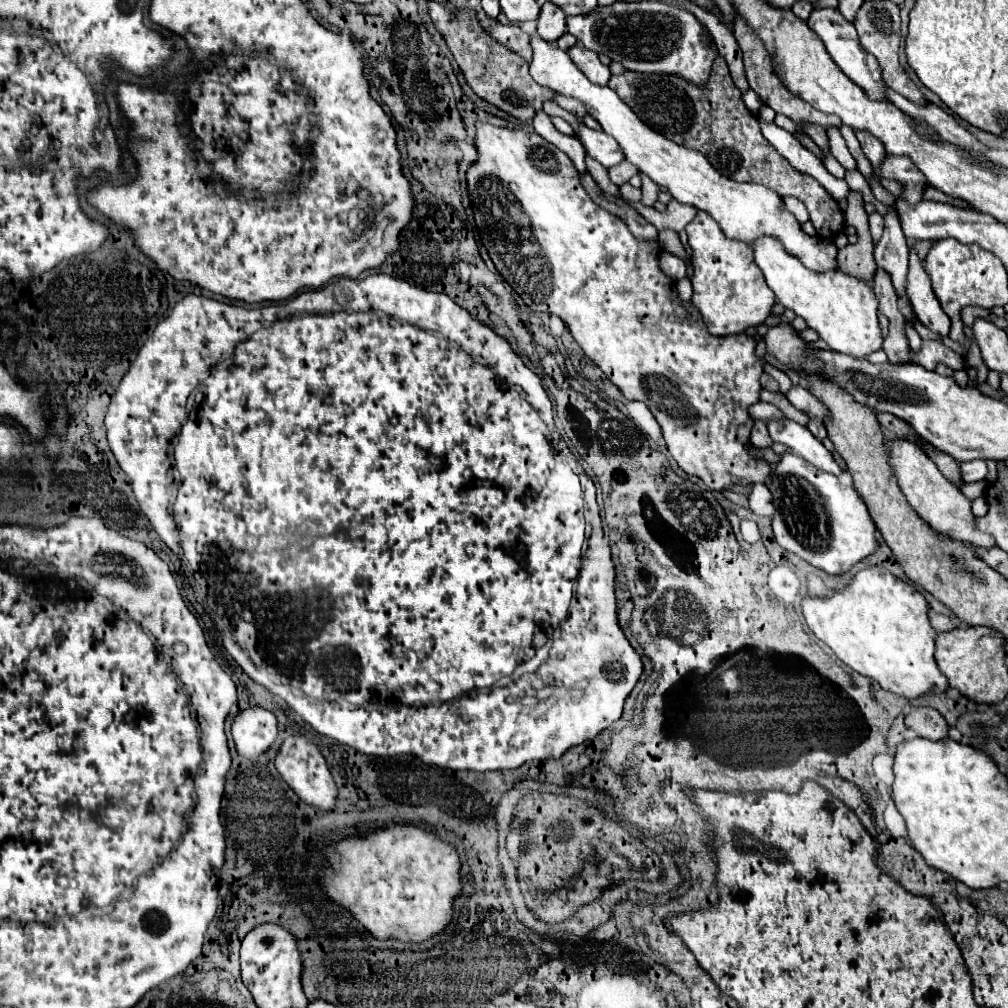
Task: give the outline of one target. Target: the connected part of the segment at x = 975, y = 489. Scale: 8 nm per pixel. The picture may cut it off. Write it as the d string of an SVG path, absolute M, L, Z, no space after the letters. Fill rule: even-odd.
M980 480L980 482L976 482L976 484L966 484L962 492L964 492L966 498L974 500L974 498L978 498L978 496L984 496L984 492L986 492L988 486L990 486L988 480Z

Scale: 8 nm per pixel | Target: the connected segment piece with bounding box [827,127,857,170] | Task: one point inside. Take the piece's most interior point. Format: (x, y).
(838, 148)

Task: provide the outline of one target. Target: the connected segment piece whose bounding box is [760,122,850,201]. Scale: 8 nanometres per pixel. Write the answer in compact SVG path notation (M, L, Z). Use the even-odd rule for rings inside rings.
M760 122L760 130L762 136L800 172L806 172L810 176L814 176L826 190L830 188L832 198L839 201L848 196L850 188L844 184L844 180L834 178L824 164L812 154L808 152L790 132L782 130L780 126L776 126L774 122Z

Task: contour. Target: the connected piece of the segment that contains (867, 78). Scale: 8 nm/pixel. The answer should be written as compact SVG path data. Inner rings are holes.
M820 8L820 10L814 10L808 18L808 26L818 34L818 38L824 42L828 54L832 56L832 60L838 64L838 68L852 80L856 82L860 88L866 90L866 94L870 98L886 98L884 96L884 80L880 76L880 66L876 62L874 56L870 56L866 50L862 50L860 42L858 42L858 34L856 34L856 28L852 22L844 20L840 16L838 10L834 8Z

